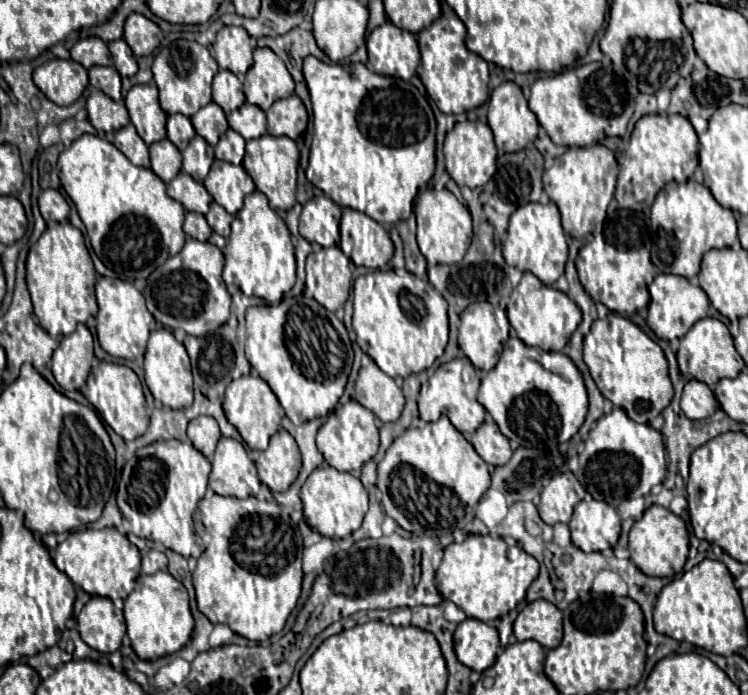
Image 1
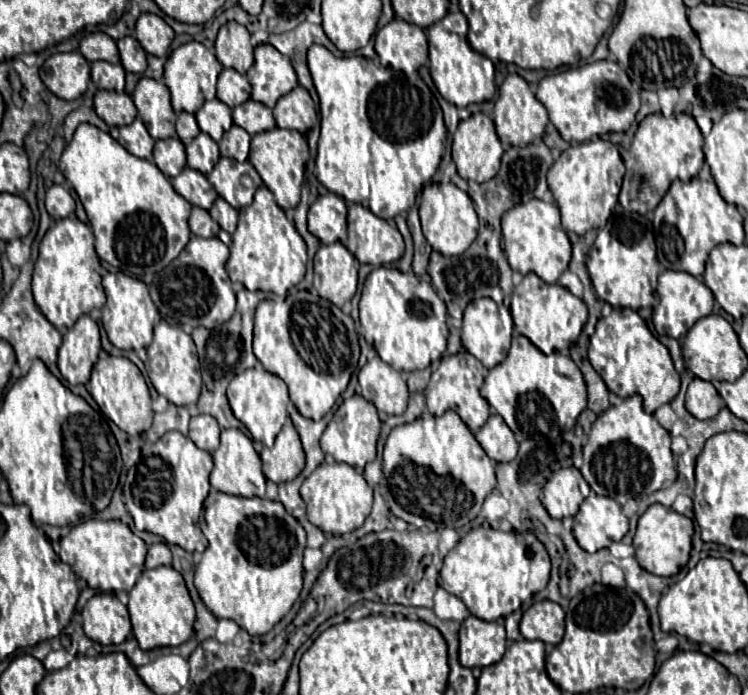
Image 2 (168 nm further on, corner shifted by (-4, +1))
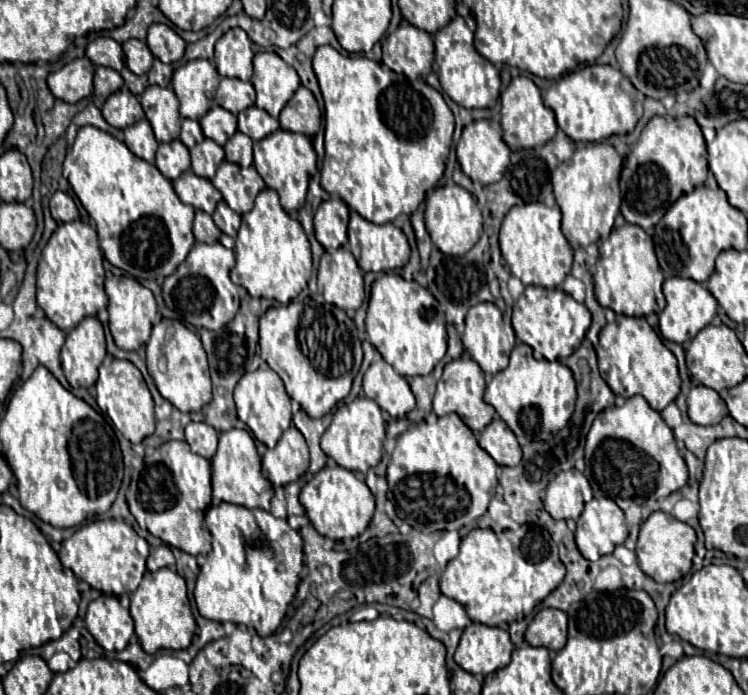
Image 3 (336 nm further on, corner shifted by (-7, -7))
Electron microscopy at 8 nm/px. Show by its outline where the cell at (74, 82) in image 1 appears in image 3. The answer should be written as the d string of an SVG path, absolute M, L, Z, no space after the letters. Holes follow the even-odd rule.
M72 59L62 69L48 75L48 87L54 97L66 103L78 103L92 93L94 65L90 59Z

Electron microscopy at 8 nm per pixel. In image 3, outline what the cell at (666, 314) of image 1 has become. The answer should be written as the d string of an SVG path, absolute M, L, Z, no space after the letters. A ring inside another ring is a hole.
M682 277L666 279L664 297L666 297L666 307L660 315L660 333L664 339L674 341L674 343L684 343L684 341L692 339L700 329L710 325L710 321L718 309L718 303L712 297L712 293L692 279L682 279Z

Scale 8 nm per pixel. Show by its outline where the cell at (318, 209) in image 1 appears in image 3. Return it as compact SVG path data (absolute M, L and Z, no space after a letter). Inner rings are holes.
M336 197L324 201L314 215L314 231L316 239L322 243L326 251L336 251L348 243L346 227L349 222L348 205Z

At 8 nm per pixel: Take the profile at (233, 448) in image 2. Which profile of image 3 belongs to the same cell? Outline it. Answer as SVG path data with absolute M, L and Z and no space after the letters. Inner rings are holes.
M230 429L220 435L218 451L212 457L212 495L218 501L242 505L248 509L270 509L270 493L272 485L262 475L260 457L256 453L254 439L244 429Z

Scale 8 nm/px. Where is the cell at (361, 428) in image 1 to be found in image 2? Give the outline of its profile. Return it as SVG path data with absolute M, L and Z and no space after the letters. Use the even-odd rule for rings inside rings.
M353 395L349 399L345 399L331 423L327 425L327 429L323 431L321 435L321 449L325 453L329 453L335 461L339 463L347 463L351 465L357 473L363 473L363 467L375 459L377 455L377 437L379 437L379 429L381 429L381 421L379 421L379 415L377 415L377 409L371 401L363 399L361 395Z

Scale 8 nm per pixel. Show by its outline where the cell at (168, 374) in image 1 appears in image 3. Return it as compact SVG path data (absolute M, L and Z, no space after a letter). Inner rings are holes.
M162 319L152 329L150 341L146 343L146 353L150 357L148 359L148 373L154 377L160 395L164 399L168 399L176 409L180 409L182 413L198 413L206 403L210 403L212 383L210 383L210 373L208 373L208 361L206 361L206 353L202 349L200 337L194 331L184 327L180 321ZM168 329L172 331L172 339L164 347L160 347L162 333L166 333ZM160 355L166 357L166 373L162 373L156 367L156 361L158 361Z

